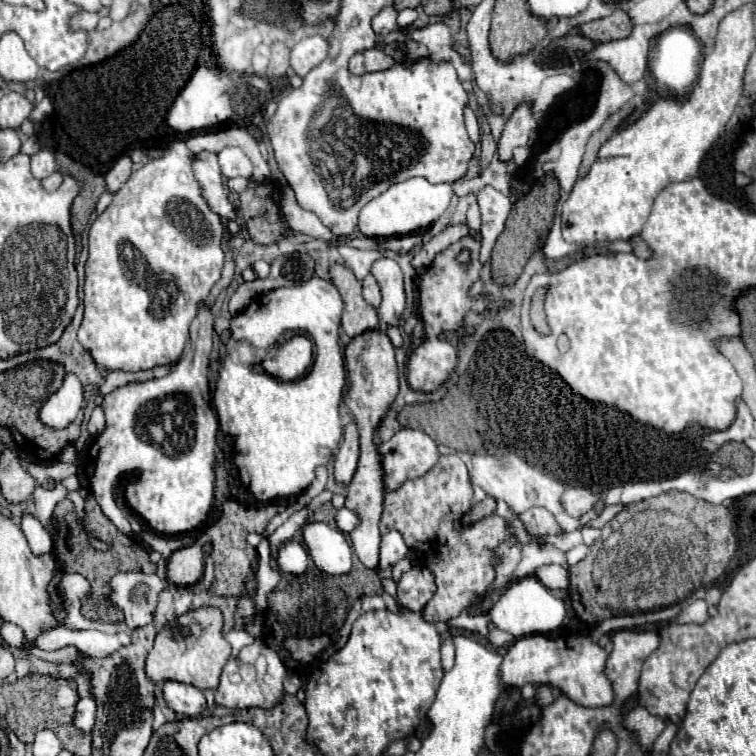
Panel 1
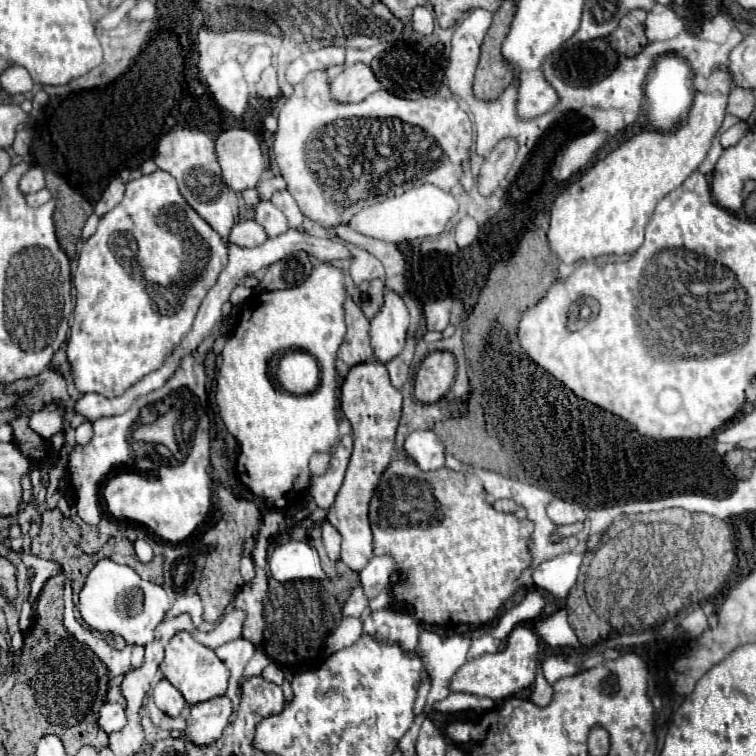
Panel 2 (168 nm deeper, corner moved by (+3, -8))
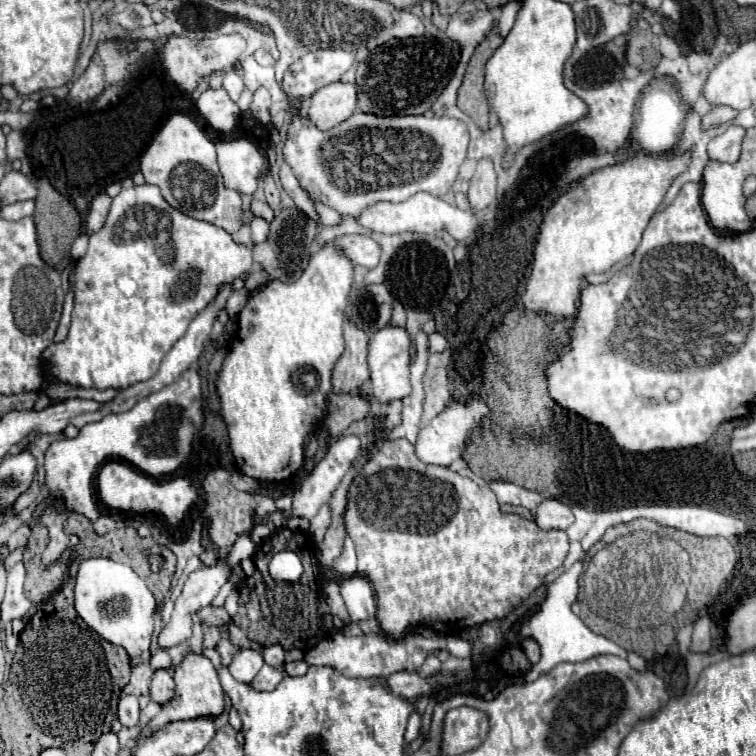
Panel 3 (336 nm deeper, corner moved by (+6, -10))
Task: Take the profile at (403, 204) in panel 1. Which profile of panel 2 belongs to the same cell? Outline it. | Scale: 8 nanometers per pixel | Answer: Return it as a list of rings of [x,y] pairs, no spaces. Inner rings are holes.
[[[421,185],[413,187],[407,193],[399,197],[387,197],[363,211],[359,211],[351,221],[349,227],[353,231],[359,231],[367,237],[389,241],[389,243],[403,243],[417,237],[435,237],[443,233],[445,225],[451,221],[451,217],[457,213],[457,201],[451,193],[441,191],[435,185]]]

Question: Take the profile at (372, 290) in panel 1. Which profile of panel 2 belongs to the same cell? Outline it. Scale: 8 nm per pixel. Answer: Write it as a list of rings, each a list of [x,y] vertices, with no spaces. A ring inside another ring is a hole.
[[[375,279],[371,283],[361,283],[357,287],[357,291],[353,293],[355,303],[361,307],[361,311],[365,313],[367,319],[375,317],[375,313],[381,309],[383,305],[383,293],[385,293],[385,285],[381,279]]]

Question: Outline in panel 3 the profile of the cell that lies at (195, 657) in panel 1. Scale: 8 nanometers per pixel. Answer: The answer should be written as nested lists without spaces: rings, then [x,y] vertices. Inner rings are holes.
[[[188,651],[182,659],[180,665],[174,667],[174,683],[176,683],[176,697],[172,703],[164,705],[160,715],[156,715],[144,729],[140,735],[148,735],[154,729],[164,727],[170,721],[180,721],[180,719],[196,719],[200,715],[220,715],[224,711],[224,689],[220,685],[218,673],[214,669],[214,665],[210,663],[208,657],[204,657],[202,653],[194,653]]]

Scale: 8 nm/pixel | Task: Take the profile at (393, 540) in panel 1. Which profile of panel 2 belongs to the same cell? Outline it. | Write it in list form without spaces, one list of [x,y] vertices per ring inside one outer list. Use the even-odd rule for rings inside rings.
[[[383,555],[383,557],[373,557],[367,567],[359,573],[359,581],[363,587],[365,597],[371,601],[375,599],[383,589],[389,587],[391,583],[391,575],[395,573],[395,565],[393,559]]]

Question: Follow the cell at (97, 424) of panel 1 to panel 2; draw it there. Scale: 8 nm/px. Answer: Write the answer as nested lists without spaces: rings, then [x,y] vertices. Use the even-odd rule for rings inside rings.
[[[85,421],[85,423],[81,423],[81,425],[75,429],[75,433],[77,433],[77,443],[79,443],[79,445],[85,445],[85,443],[93,437],[93,425],[91,425],[89,421]]]

